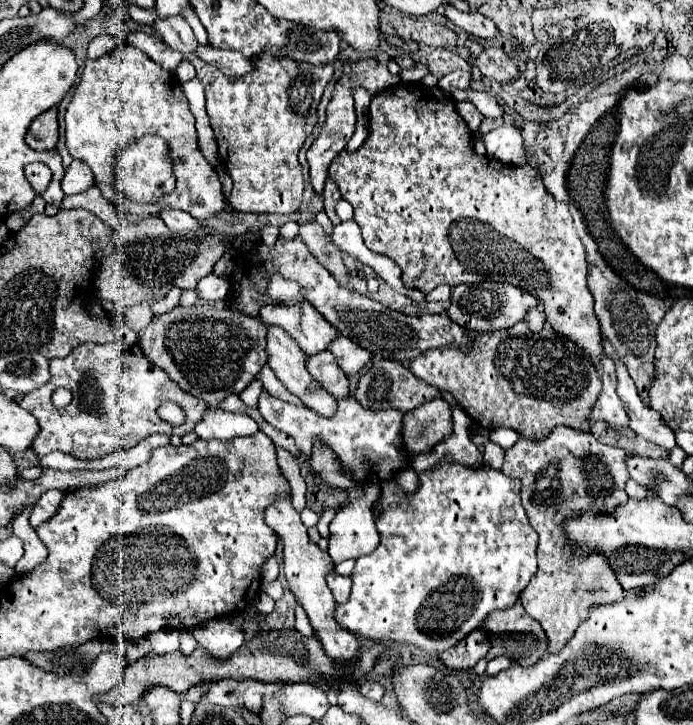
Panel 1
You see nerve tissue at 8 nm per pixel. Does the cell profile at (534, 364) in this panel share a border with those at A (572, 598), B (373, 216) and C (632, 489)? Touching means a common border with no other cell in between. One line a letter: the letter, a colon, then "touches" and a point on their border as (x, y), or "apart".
A: touches (552, 430)
B: touches (572, 342)
C: apart

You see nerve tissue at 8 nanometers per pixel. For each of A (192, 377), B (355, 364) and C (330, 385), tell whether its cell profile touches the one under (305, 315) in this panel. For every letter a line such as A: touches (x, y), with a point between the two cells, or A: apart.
A: touches (261, 321)
B: touches (332, 341)
C: touches (318, 353)

